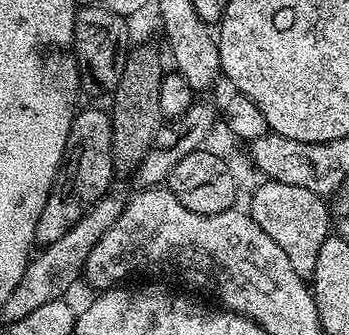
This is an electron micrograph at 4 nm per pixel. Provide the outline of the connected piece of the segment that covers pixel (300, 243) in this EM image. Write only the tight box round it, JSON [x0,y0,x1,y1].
[247,179,331,280]

